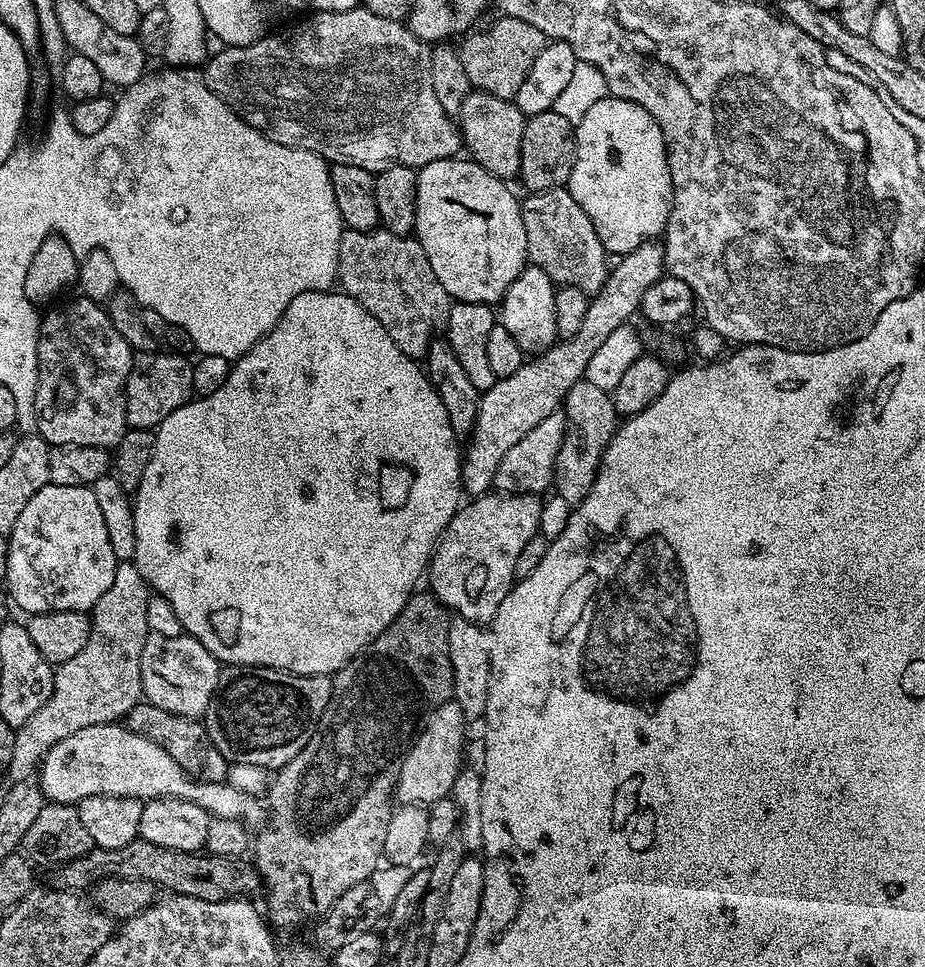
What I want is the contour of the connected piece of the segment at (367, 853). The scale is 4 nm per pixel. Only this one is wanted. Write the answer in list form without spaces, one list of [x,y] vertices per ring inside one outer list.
[[[431,591],[413,592],[398,618],[368,645],[366,655],[355,656],[331,677],[330,702],[310,742],[271,777],[266,793],[270,809],[268,829],[254,838],[254,872],[268,891],[266,916],[277,929],[304,924],[307,920],[319,921],[350,886],[365,883],[381,866],[386,826],[394,811],[396,779],[402,762],[428,713],[452,699],[449,619],[444,605]]]

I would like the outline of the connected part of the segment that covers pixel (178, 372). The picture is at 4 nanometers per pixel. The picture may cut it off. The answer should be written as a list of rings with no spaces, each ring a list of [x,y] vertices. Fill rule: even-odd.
[[[171,350],[163,351],[141,352],[132,357],[132,369],[124,387],[129,429],[154,430],[166,418],[170,418],[170,414],[174,414],[174,410],[178,410],[183,404],[187,404],[189,400],[193,399],[193,361],[187,355],[177,354]]]

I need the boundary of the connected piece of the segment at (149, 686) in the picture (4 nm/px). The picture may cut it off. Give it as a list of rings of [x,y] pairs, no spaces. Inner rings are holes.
[[[151,633],[146,638],[146,646],[142,646],[143,699],[158,706],[158,710],[195,720],[207,712],[221,671],[221,661],[193,636],[181,634],[174,638],[162,638],[162,634]]]

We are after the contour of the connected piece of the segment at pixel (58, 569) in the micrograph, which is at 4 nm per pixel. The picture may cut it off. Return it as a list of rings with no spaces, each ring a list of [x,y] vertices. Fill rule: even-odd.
[[[49,483],[42,486],[42,490],[38,490],[38,494],[34,494],[34,498],[30,498],[30,502],[26,502],[26,507],[22,509],[22,514],[18,514],[18,522],[14,522],[8,538],[8,561],[6,562],[6,574],[3,579],[8,583],[6,591],[10,597],[11,603],[16,604],[24,611],[24,614],[35,614],[37,612],[87,612],[91,613],[92,607],[98,602],[98,598],[102,598],[102,594],[106,594],[106,590],[110,590],[110,586],[114,582],[114,570],[118,563],[114,549],[110,547],[110,534],[106,534],[106,521],[102,518],[102,509],[98,507],[98,502],[94,498],[91,487],[83,488],[82,486],[58,486]]]

